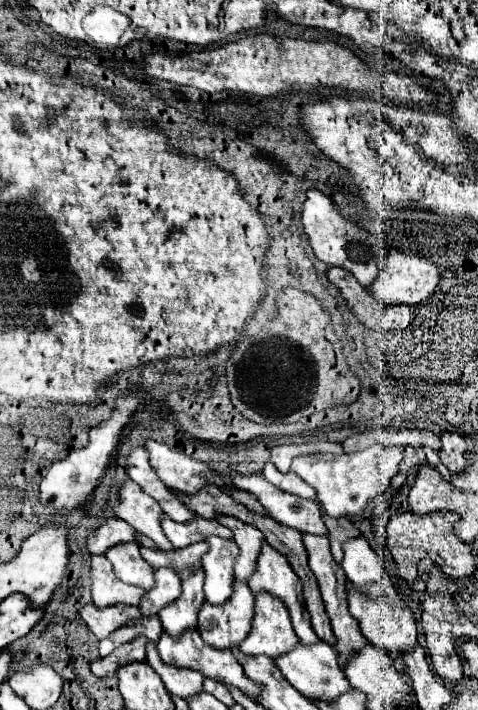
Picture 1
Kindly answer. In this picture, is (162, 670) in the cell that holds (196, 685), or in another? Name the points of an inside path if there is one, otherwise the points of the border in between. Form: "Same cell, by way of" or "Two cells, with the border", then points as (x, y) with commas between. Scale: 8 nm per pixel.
Same cell, by way of (178, 686)

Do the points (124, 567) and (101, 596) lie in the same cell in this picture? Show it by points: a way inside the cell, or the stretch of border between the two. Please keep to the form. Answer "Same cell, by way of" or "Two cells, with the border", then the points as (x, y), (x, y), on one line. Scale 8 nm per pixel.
Two cells, with the border (105, 555), (111, 562), (115, 575), (122, 582), (132, 586), (139, 586), (147, 591)

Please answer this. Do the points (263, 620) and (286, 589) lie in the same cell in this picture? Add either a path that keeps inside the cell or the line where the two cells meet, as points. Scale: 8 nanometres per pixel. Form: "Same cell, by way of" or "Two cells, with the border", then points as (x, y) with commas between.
Two cells, with the border (255, 595), (261, 591), (268, 591), (270, 594), (281, 598), (281, 601), (286, 604), (290, 611), (291, 621), (295, 633), (298, 635), (299, 643)

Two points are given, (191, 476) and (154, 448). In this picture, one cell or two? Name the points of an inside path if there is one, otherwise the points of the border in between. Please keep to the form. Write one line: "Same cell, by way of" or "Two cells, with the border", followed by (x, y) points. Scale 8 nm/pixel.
Same cell, by way of (176, 461)

